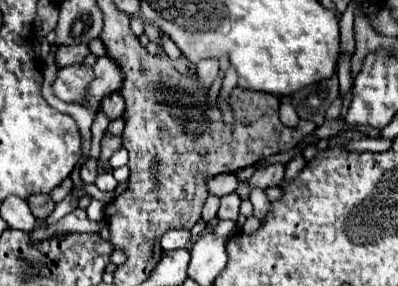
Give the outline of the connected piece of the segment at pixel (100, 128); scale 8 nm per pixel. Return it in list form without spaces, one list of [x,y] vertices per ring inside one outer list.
[[[100,112],[98,116],[95,116],[91,127],[91,151],[86,157],[81,158],[77,162],[76,166],[78,166],[79,168],[81,168],[84,165],[84,162],[86,162],[86,160],[89,160],[90,158],[99,159],[101,152],[102,132],[106,130],[106,124],[108,124],[108,120],[106,120],[106,116],[104,116],[102,112]]]

